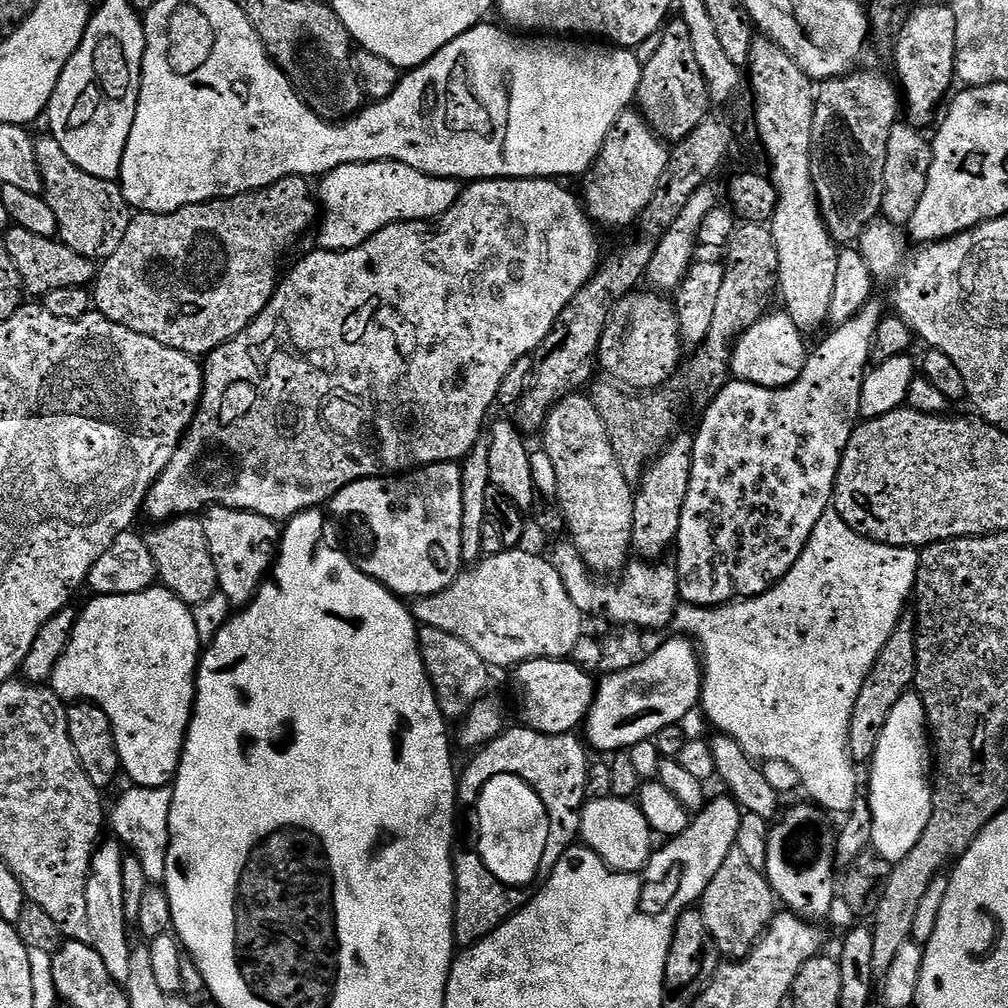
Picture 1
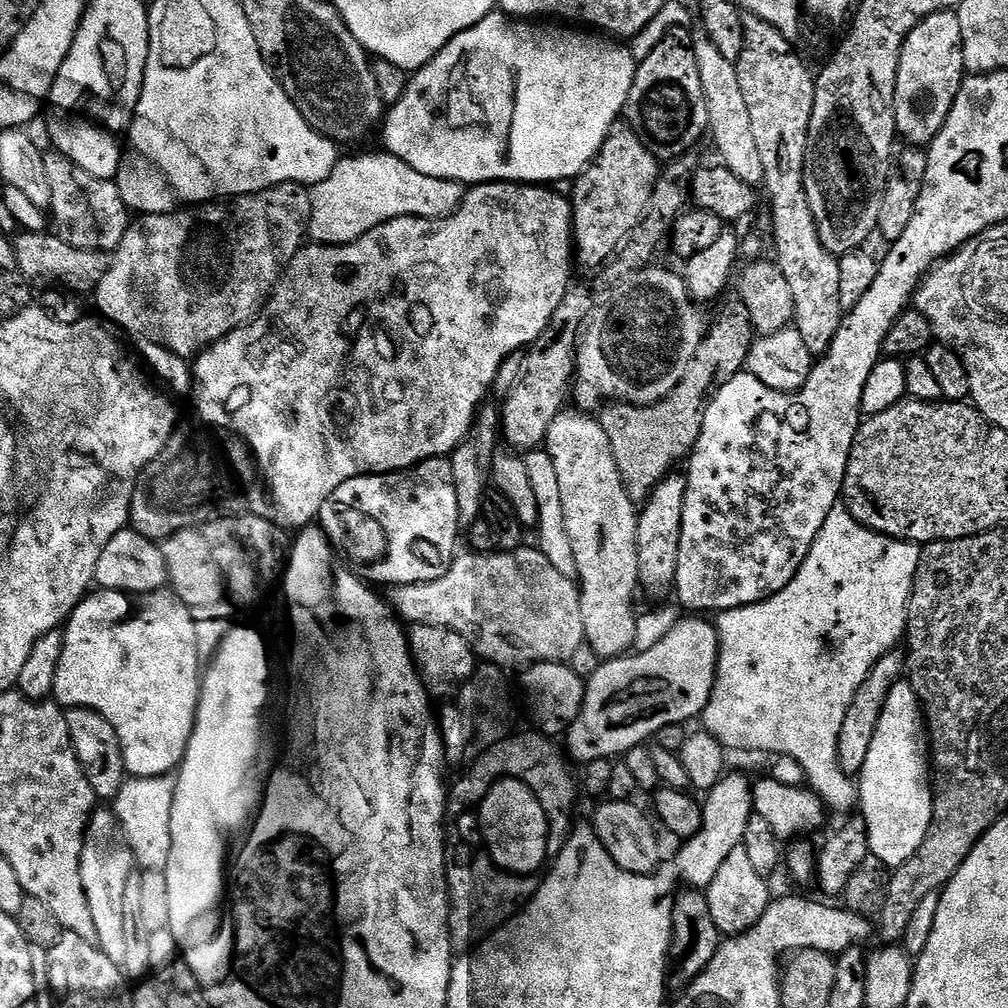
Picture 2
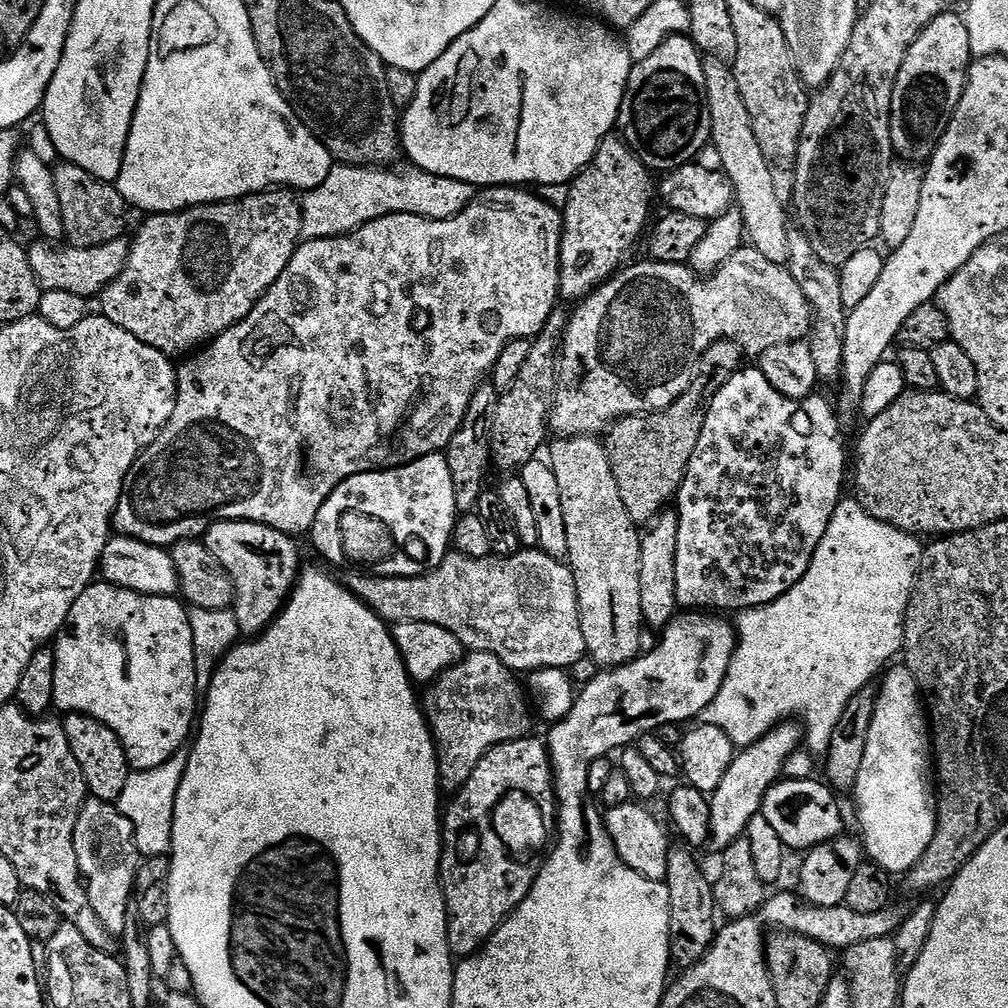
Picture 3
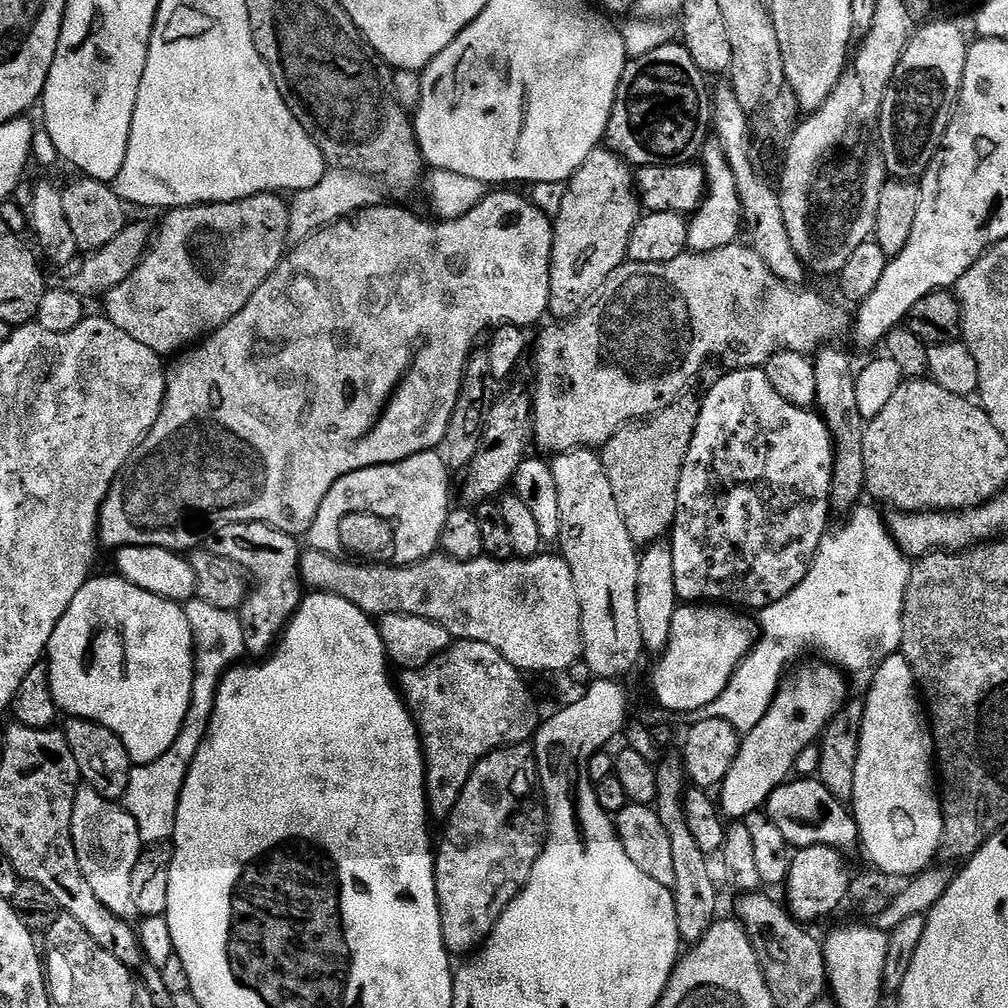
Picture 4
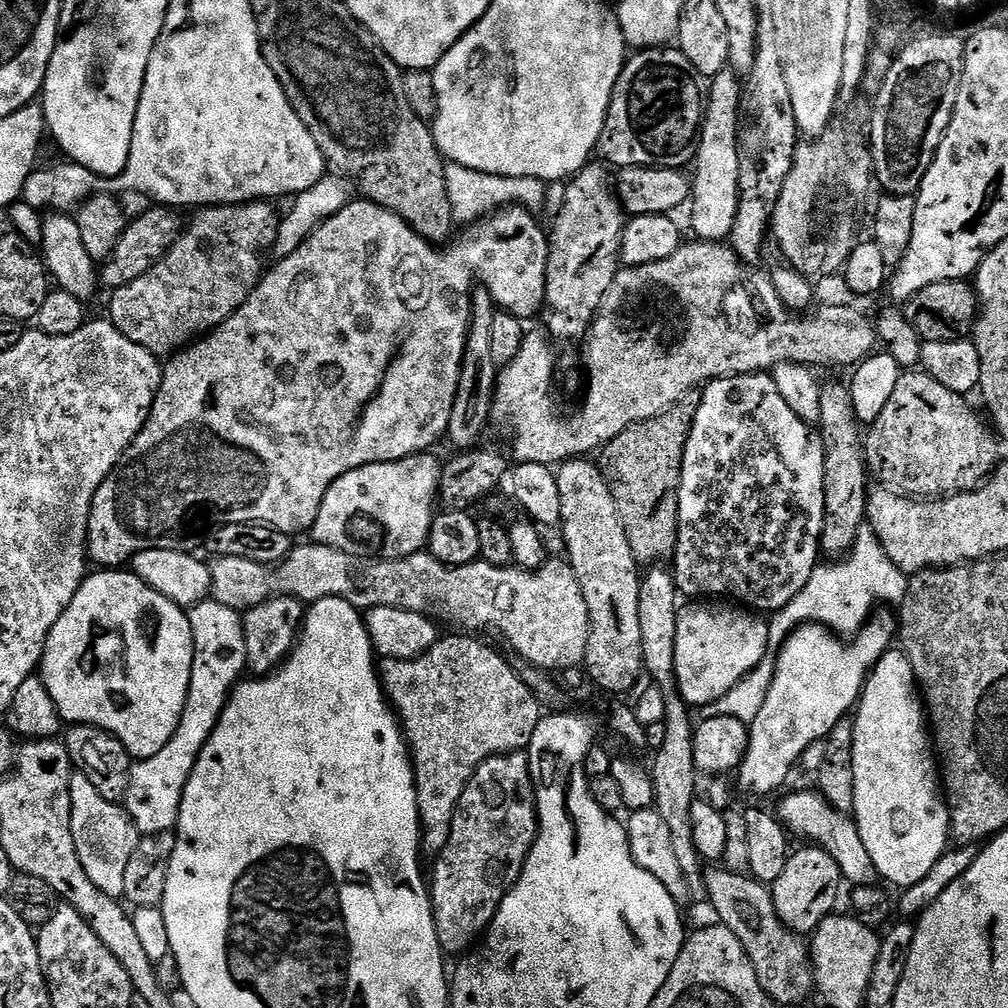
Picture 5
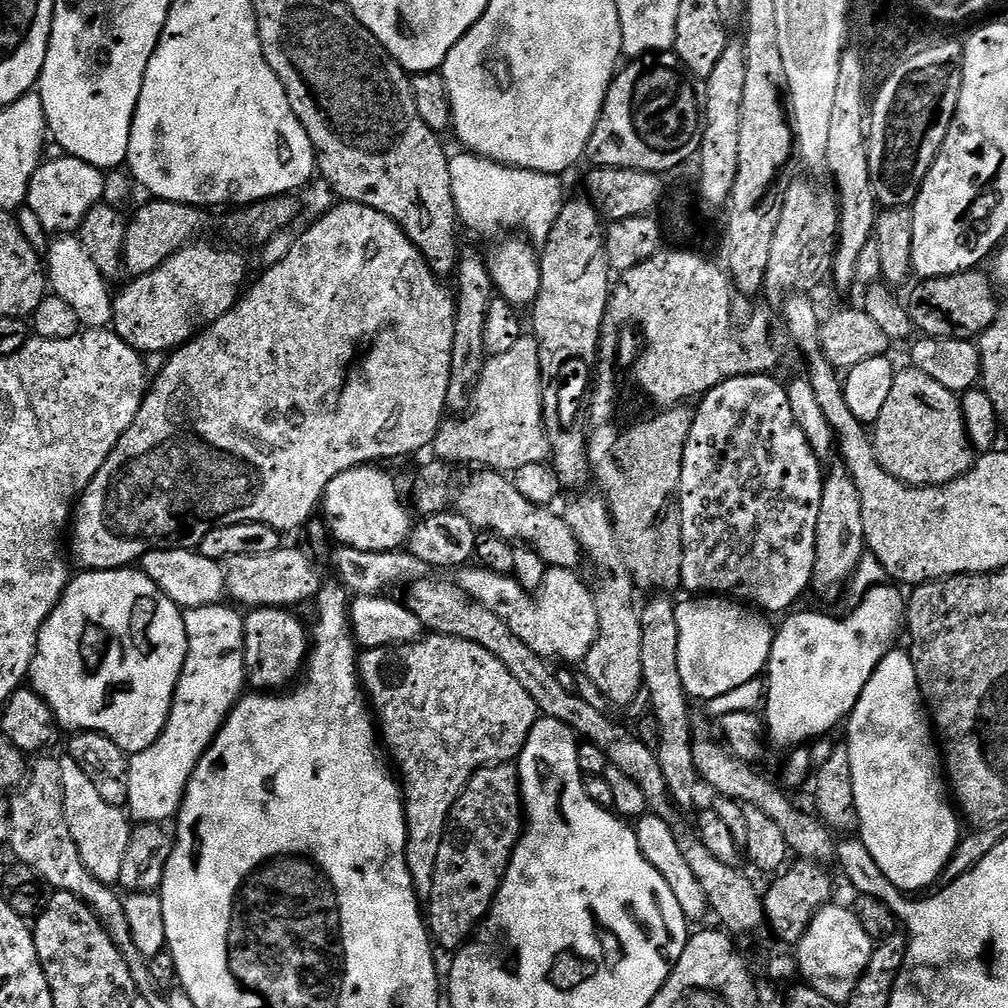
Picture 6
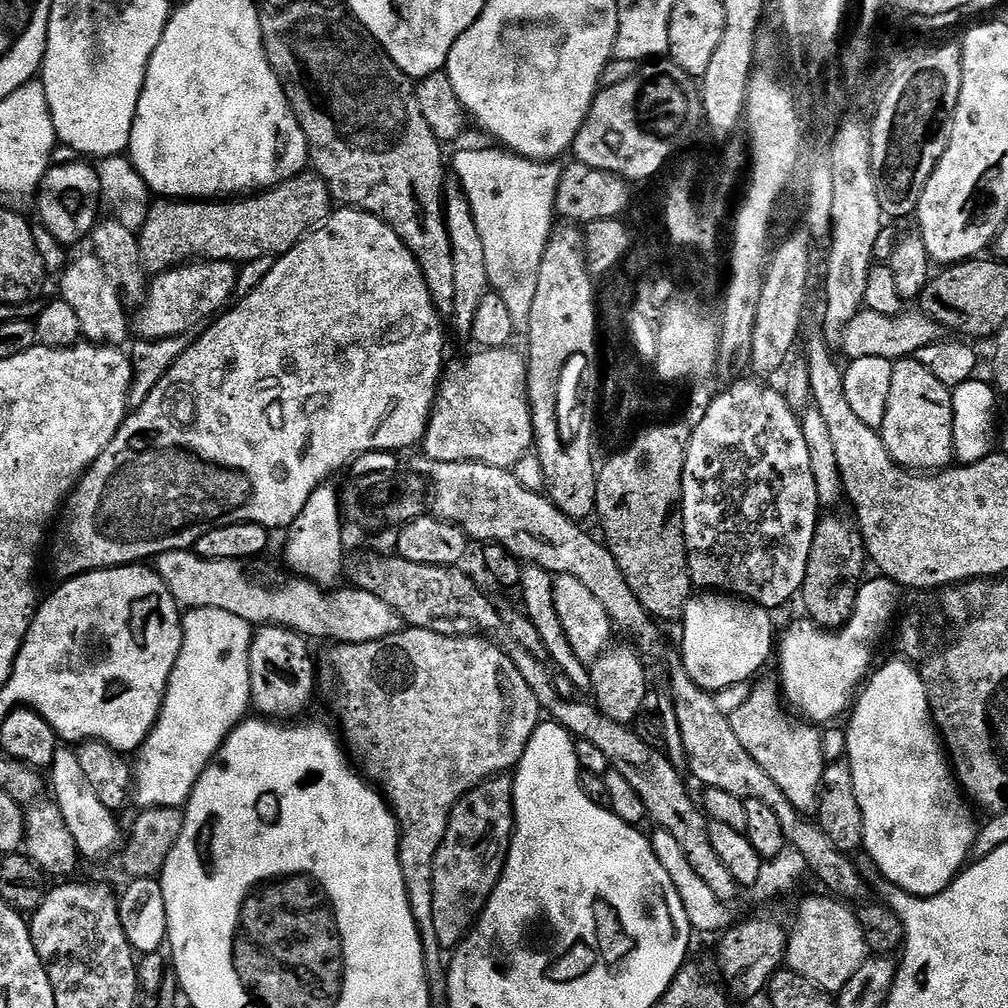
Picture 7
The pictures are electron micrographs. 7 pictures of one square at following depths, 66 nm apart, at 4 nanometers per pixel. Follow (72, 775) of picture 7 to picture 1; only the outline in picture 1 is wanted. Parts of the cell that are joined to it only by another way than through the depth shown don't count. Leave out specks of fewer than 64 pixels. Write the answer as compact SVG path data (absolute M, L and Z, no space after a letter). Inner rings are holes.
M105 839L92 855L92 872L88 876L86 886L86 918L92 947L96 949L102 962L106 962L106 970L110 970L116 983L122 986L126 978L130 978L130 954L133 949L133 945L128 944L130 925L123 909L122 868L126 852L119 840L107 840Z

